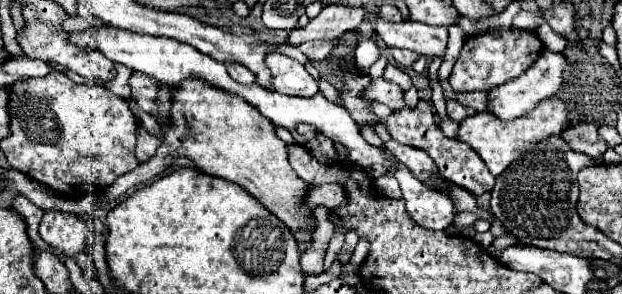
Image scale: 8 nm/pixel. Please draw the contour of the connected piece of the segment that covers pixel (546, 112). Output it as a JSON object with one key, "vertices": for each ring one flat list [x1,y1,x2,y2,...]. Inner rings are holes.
{"vertices":[[547,98,543,102,539,102,539,106,535,106,533,110,529,110,527,114,513,118,509,122,499,120,497,116,491,116,489,112,477,112,475,116,465,118,459,124,459,132,457,132,457,140,469,144,485,162,485,166,489,168,491,174,501,174,515,158,519,158,519,154,523,154,523,150,527,150,527,146,545,140,547,136,559,134,561,126,567,124,567,104,557,100,557,98]]}

